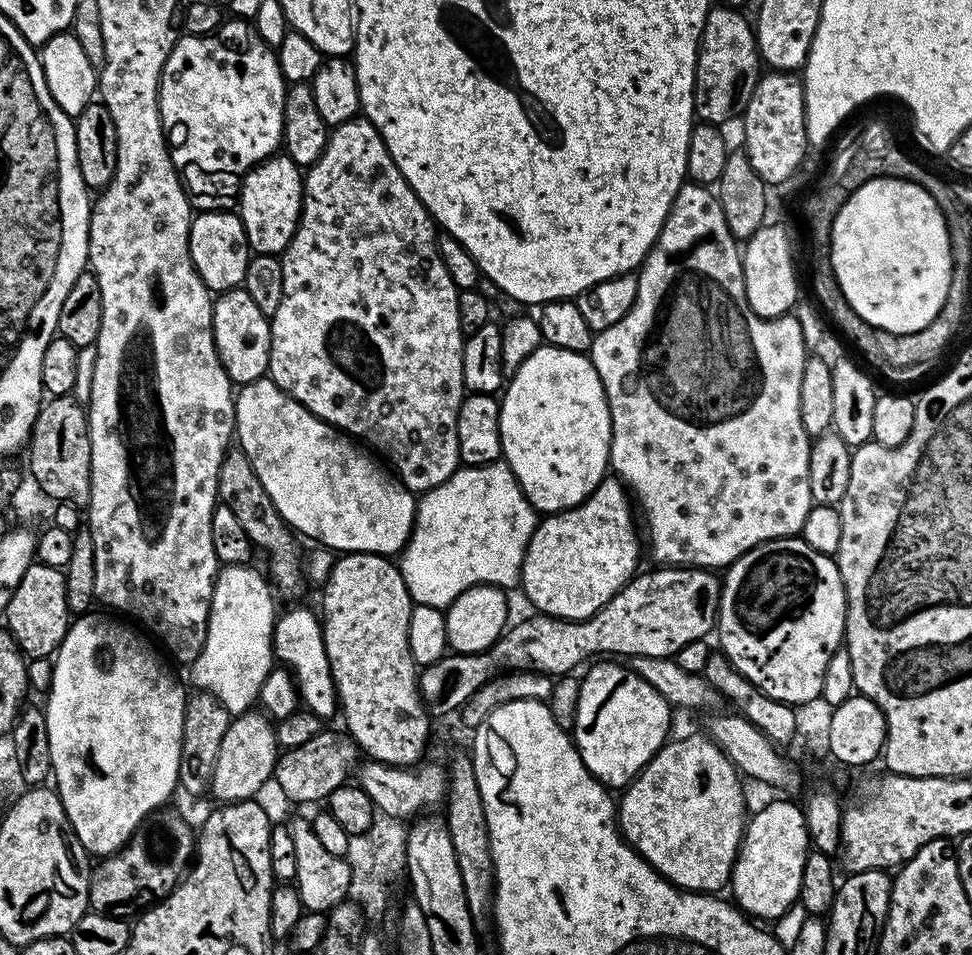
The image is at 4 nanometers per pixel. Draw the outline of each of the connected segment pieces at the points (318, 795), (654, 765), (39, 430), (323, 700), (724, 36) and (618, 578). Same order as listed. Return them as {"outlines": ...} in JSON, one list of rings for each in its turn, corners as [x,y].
{"outlines":[[[[322,730],[304,746],[287,749],[277,757],[273,781],[292,802],[321,803],[349,779],[348,774],[355,769],[359,756],[359,748],[347,733],[341,732],[336,736],[328,730]]],[[[707,735],[688,736],[685,740],[669,739],[664,747],[656,751],[656,757],[649,762],[640,772],[640,775],[623,789],[621,800],[618,800],[618,828],[625,841],[631,844],[642,859],[651,866],[655,872],[659,872],[664,879],[670,881],[675,887],[685,892],[703,892],[716,894],[720,887],[727,885],[732,878],[732,868],[736,865],[736,853],[740,850],[740,841],[744,838],[746,827],[746,815],[744,816],[744,788],[740,785],[741,773],[726,758],[726,754],[709,740]]],[[[56,394],[40,405],[32,435],[28,437],[27,471],[38,478],[46,494],[65,504],[87,505],[90,498],[90,434],[85,405],[71,395]]],[[[292,608],[289,612],[281,611],[277,615],[276,629],[272,635],[272,650],[275,659],[295,676],[303,707],[321,718],[337,715],[336,683],[332,681],[330,662],[326,658],[321,617],[317,613],[315,616],[308,608]]],[[[723,6],[709,7],[706,14],[704,29],[700,35],[700,53],[696,56],[696,98],[694,101],[694,116],[697,121],[706,124],[724,126],[727,120],[732,120],[743,113],[750,102],[750,94],[754,94],[756,81],[762,75],[762,61],[756,47],[756,34],[751,19],[744,17],[739,8]]],[[[612,474],[605,475],[602,484],[603,487],[596,487],[577,508],[545,515],[537,523],[522,558],[519,583],[519,587],[524,588],[525,598],[536,607],[533,609],[537,613],[554,616],[558,620],[589,620],[637,575],[641,567],[642,540],[636,537],[636,524],[632,521],[634,504],[630,493]]]]}

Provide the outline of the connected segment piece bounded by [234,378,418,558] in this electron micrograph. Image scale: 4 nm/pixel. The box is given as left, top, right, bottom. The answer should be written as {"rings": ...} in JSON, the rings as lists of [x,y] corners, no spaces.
{"rings":[[[270,378],[243,385],[235,393],[234,405],[234,436],[239,451],[250,458],[254,474],[258,474],[258,482],[262,482],[266,494],[270,494],[270,502],[274,502],[278,514],[289,528],[301,537],[304,535],[317,540],[314,541],[317,545],[329,548],[336,554],[377,552],[380,556],[392,558],[403,549],[416,522],[418,500],[387,467],[384,469],[380,466],[379,459],[372,460],[367,456],[367,451],[364,453],[360,450],[361,445],[353,437],[319,420],[294,397],[287,396]]]}

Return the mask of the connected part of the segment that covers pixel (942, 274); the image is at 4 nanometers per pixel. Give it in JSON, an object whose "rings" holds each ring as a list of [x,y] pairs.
{"rings":[[[883,176],[854,189],[851,196],[845,200],[844,205],[836,211],[836,217],[832,219],[832,237],[826,256],[832,262],[832,273],[836,279],[836,285],[840,287],[840,293],[844,296],[844,301],[851,306],[854,314],[865,320],[869,328],[873,330],[893,332],[901,336],[930,326],[930,322],[934,322],[934,318],[938,318],[938,310],[942,310],[942,306],[946,302],[946,294],[950,290],[954,261],[952,258],[952,243],[948,237],[948,224],[944,220],[944,214],[938,206],[938,202],[934,202],[930,193],[922,186],[911,184],[908,180],[895,180]]]}

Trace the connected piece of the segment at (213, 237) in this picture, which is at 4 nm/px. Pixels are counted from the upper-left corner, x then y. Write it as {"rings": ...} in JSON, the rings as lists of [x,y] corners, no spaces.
{"rings":[[[197,211],[193,215],[190,226],[188,249],[190,258],[194,262],[194,270],[198,274],[198,278],[202,278],[202,282],[208,287],[209,292],[213,294],[229,292],[231,288],[243,285],[250,259],[250,249],[246,230],[235,211]]]}

